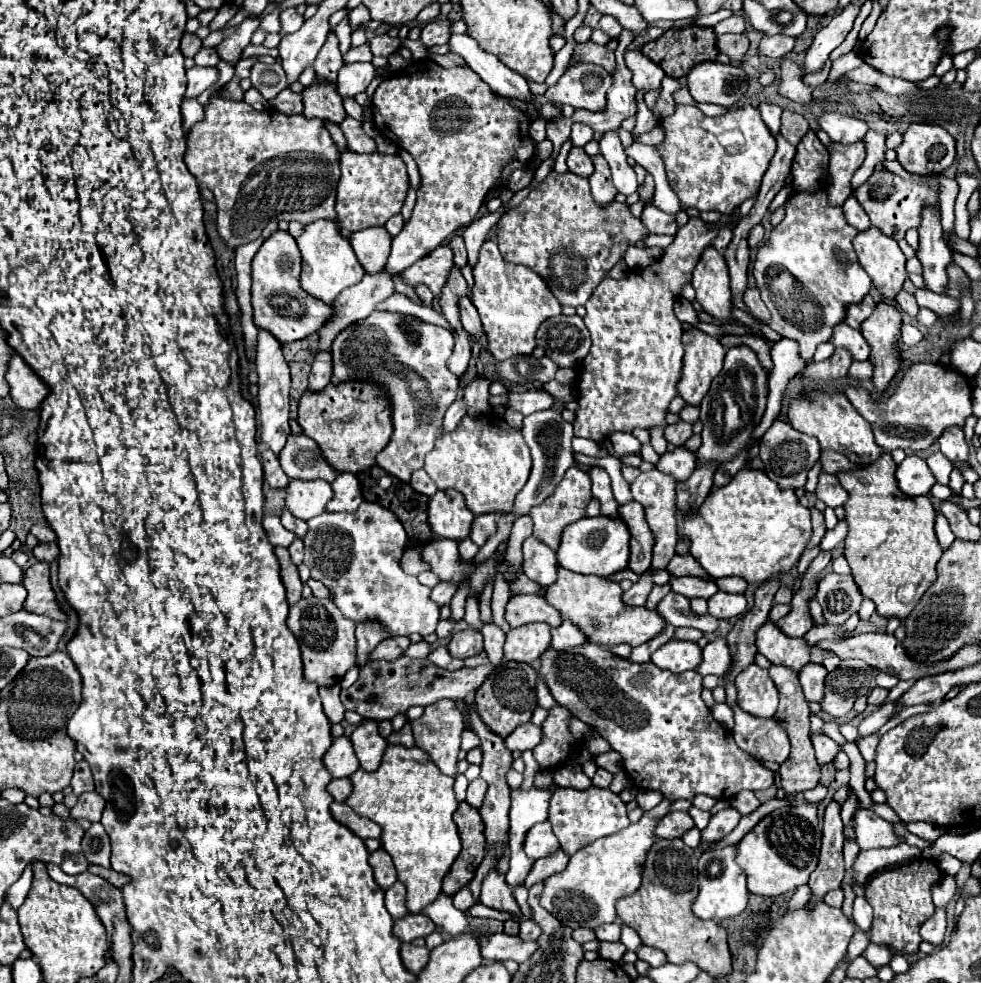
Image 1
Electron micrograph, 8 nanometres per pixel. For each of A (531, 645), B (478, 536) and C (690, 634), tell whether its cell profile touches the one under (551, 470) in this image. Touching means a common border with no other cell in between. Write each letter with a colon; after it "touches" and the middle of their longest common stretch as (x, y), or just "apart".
A: apart
B: touches (493, 534)
C: apart

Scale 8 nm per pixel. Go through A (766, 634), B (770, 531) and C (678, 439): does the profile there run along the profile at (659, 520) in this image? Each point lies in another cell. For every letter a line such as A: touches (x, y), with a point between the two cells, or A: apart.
A: apart
B: touches (675, 526)
C: apart

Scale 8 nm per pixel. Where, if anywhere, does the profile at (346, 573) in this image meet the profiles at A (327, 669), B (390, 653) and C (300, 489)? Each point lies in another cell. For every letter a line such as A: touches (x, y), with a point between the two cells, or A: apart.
A: touches (342, 611)
B: touches (399, 636)
C: touches (316, 515)

